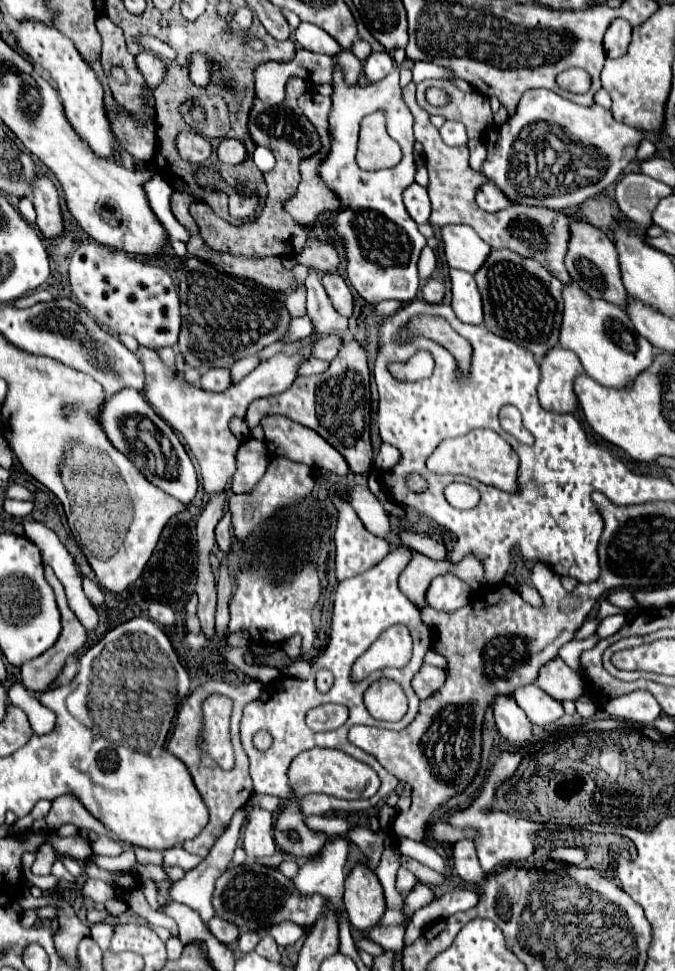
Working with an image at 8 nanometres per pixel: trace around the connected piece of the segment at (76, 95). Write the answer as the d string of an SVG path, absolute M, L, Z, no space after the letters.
M31 19L19 21L17 29L13 31L13 37L15 37L17 45L23 49L23 53L33 63L41 65L43 69L47 69L51 73L53 81L57 83L59 97L63 101L67 119L73 125L73 129L89 143L89 147L97 155L111 157L111 147L115 145L115 135L111 133L109 121L105 117L105 109L103 109L103 87L97 81L97 77L91 71L91 67L77 53L73 41L69 41L69 37L65 37L55 27L49 27L49 25L41 23L41 21L31 21Z

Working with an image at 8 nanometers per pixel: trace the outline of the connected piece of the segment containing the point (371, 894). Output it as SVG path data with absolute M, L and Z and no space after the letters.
M357 863L345 881L345 907L355 929L365 931L379 923L385 911L383 887L367 863Z

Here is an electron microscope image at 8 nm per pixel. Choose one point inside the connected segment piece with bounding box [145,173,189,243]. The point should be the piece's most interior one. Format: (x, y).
(158, 191)

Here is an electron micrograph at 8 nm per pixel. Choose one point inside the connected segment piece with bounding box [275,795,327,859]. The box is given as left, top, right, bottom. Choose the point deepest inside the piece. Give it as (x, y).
(292, 835)

